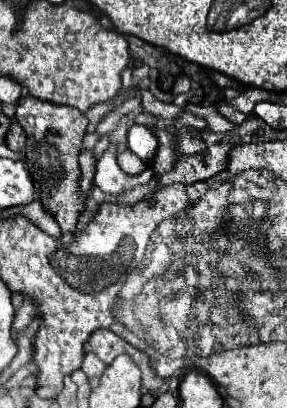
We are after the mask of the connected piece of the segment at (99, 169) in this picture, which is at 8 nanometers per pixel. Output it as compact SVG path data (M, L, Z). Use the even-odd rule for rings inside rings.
M112 144L104 156L100 158L100 162L96 164L96 176L94 182L102 192L108 194L120 194L126 188L132 188L134 184L148 184L154 178L152 168L146 168L144 174L138 176L128 176L126 172L120 170L120 166L116 164L116 146Z

